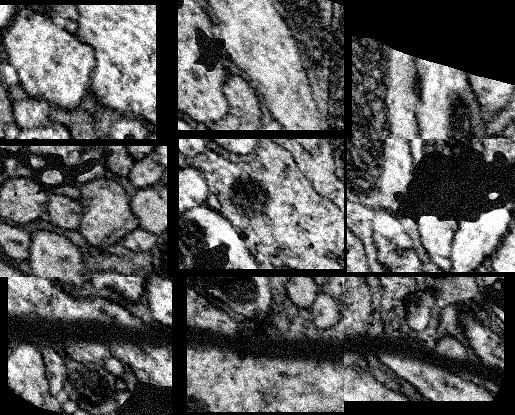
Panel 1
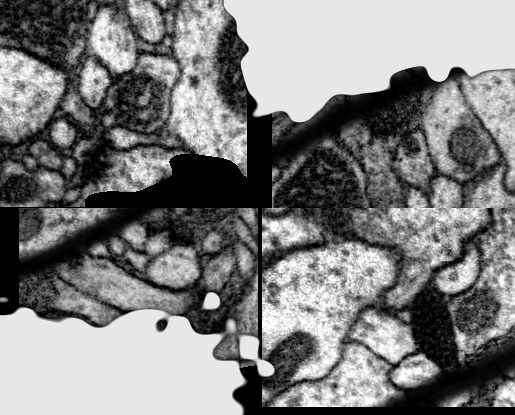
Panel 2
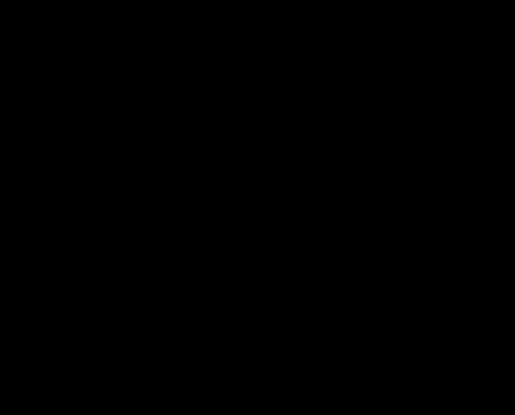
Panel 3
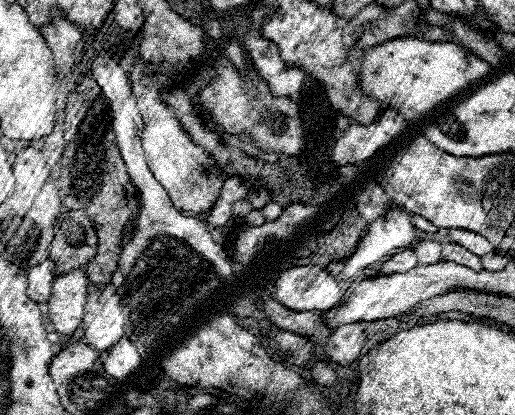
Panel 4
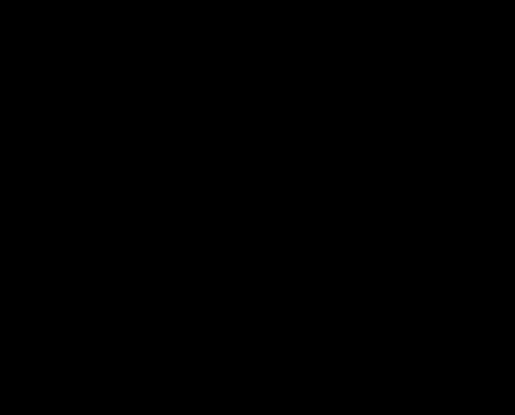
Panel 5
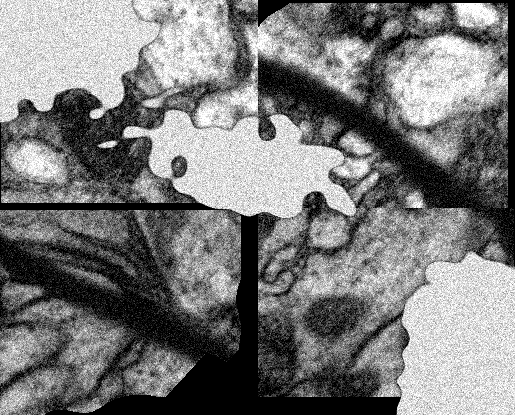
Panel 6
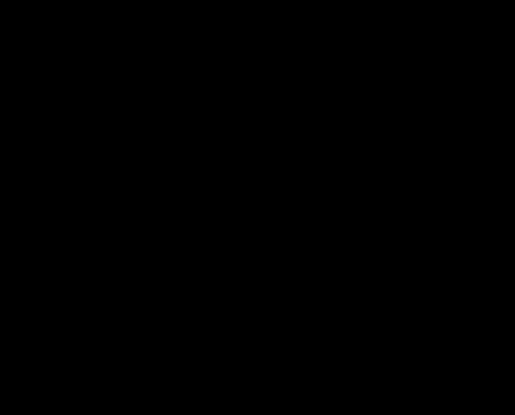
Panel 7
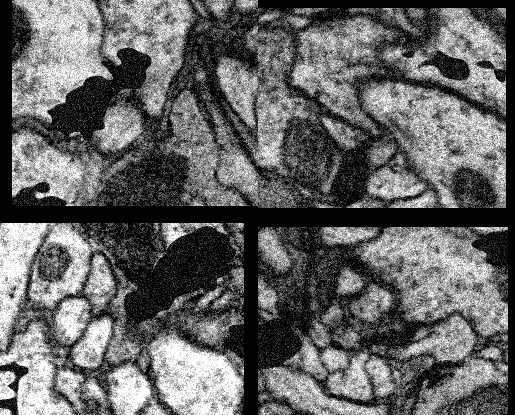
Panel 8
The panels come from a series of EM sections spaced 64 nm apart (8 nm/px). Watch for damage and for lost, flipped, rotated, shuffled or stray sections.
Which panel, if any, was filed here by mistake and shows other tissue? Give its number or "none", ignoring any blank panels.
1

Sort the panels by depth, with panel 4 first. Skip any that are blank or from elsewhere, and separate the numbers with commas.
4, 2, 8, 6

